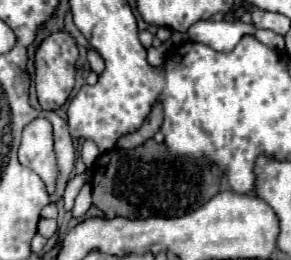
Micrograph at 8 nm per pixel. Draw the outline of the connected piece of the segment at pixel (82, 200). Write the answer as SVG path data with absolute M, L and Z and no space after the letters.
M82 187L78 197L76 197L76 203L74 203L74 209L72 209L72 217L82 217L92 205L92 189L90 187Z

